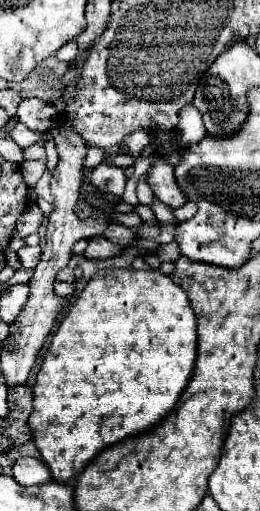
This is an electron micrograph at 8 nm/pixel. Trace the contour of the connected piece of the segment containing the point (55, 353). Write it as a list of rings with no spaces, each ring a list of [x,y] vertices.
[[[113,267],[97,271],[53,333],[53,345],[45,353],[33,387],[35,397],[29,427],[55,481],[65,483],[73,479],[103,449],[159,425],[187,389],[195,371],[195,359],[197,319],[185,291],[169,275],[157,269],[135,271]]]

